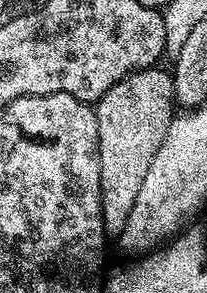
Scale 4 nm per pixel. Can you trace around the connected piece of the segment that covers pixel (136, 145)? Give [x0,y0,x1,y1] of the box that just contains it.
[95,66,175,238]

